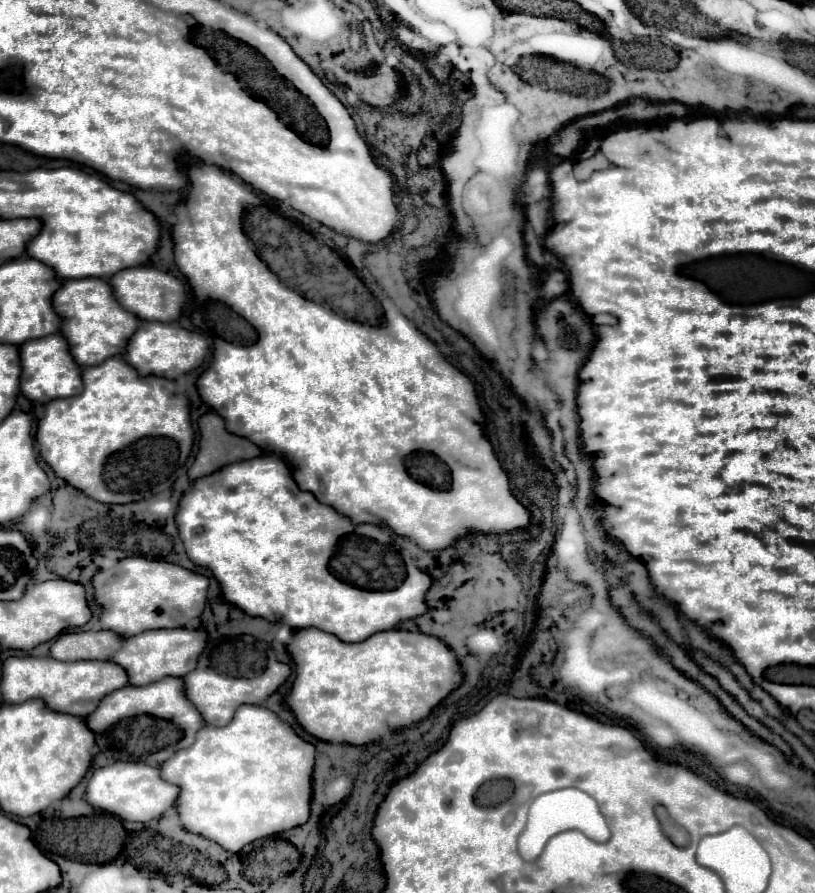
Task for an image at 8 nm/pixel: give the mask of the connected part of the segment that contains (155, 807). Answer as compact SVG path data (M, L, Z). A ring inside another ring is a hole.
M115 762L97 768L87 784L87 802L109 814L115 814L127 822L151 822L163 816L167 810L177 806L177 796L181 788L161 780L161 768L151 764L129 764Z

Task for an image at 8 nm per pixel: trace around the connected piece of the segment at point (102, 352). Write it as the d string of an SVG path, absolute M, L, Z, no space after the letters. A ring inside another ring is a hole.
M81 278L81 280L63 280L61 288L53 296L53 306L57 314L63 318L61 332L69 342L71 354L79 366L93 366L101 364L101 360L107 360L109 356L119 356L125 352L125 340L133 336L133 328L137 328L139 320L131 312L125 312L117 300L113 300L113 292L109 292L109 282L101 278Z

